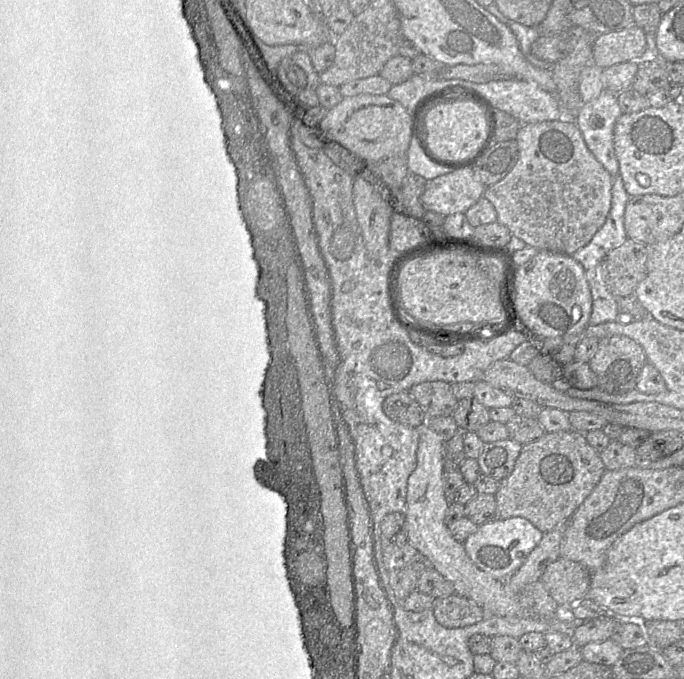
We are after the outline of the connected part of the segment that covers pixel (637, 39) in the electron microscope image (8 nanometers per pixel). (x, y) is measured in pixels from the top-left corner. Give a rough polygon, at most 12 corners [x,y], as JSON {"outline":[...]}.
{"outline":[[635,24],[595,36],[592,64],[604,70],[648,57]]}

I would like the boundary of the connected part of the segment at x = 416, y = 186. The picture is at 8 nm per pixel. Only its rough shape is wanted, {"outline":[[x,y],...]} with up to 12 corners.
{"outline":[[411,174],[391,188],[394,213],[422,219],[428,181]]}

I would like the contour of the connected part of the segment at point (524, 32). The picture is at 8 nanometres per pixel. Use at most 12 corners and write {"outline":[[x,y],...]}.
{"outline":[[495,3],[486,10],[513,32],[520,51],[531,65],[551,71],[555,63],[531,54],[540,37],[538,27],[527,27],[508,19]]}

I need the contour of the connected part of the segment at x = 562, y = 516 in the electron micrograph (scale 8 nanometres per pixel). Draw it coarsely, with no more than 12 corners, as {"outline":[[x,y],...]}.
{"outline":[[584,433],[523,445],[494,520],[568,522],[606,471]]}

